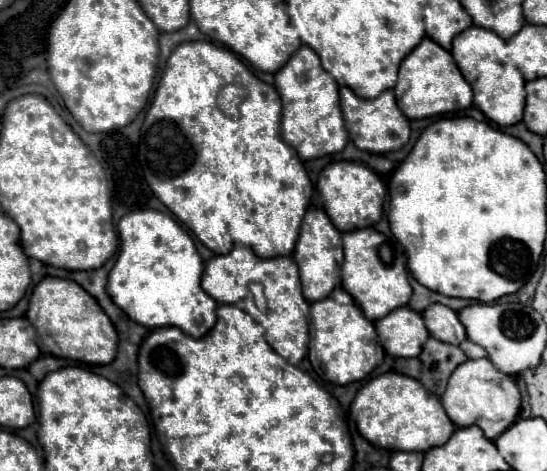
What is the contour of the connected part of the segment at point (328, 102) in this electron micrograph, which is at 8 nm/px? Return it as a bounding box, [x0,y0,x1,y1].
[275,44,347,160]

